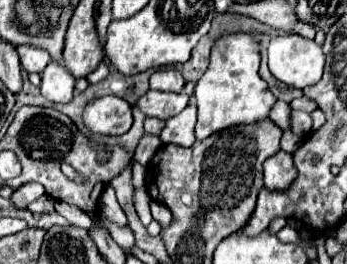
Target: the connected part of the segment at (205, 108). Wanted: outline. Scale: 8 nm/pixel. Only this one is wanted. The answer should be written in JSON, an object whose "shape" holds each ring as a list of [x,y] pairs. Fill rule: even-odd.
{"shape":[[[231,33],[223,35],[211,47],[211,63],[203,77],[195,85],[197,99],[197,123],[195,126],[196,139],[207,139],[215,131],[255,123],[269,115],[269,109],[277,101],[269,91],[269,85],[259,77],[259,45],[247,33]]]}

